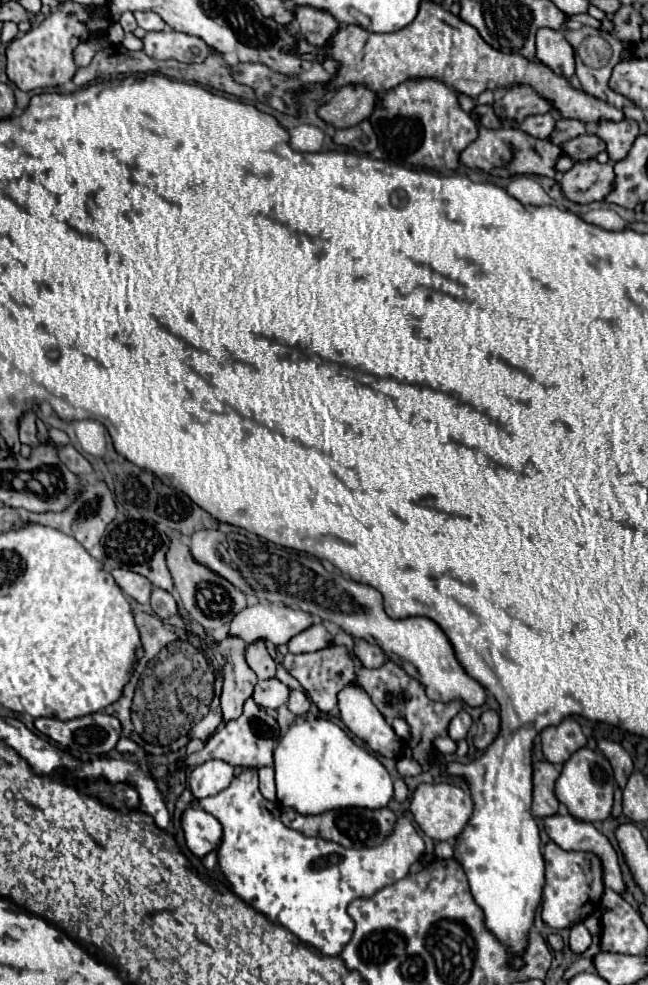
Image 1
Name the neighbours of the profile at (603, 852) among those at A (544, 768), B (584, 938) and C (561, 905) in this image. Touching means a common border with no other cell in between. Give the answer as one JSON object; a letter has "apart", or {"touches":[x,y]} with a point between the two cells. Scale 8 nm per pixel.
{"A":{"touches":[552,814]},"B":"apart","C":{"touches":[583,851]}}

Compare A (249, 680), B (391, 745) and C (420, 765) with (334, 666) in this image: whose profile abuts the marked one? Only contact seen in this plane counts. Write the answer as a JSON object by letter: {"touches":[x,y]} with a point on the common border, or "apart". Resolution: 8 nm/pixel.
{"A":"apart","B":{"touches":[341,689]},"C":{"touches":[354,674]}}

